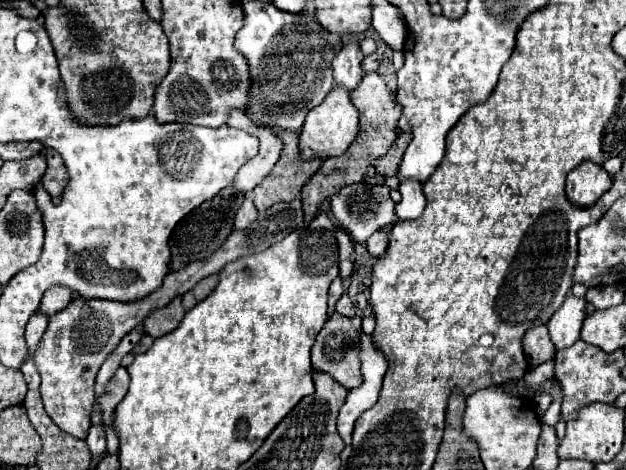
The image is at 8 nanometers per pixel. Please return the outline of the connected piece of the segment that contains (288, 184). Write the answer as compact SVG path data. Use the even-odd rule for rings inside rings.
M273 128L285 142L285 148L281 152L279 162L269 172L269 176L263 178L263 182L253 190L255 196L255 208L259 212L271 208L277 202L291 202L301 194L303 184L315 174L315 170L321 168L321 160L301 160L299 146L297 146L297 134Z

